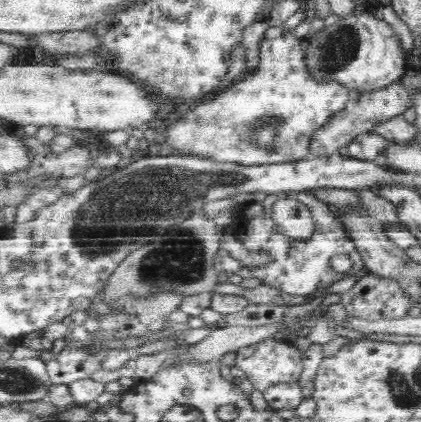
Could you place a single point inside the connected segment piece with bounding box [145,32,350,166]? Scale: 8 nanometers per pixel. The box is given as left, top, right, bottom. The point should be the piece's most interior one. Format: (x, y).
(268, 118)

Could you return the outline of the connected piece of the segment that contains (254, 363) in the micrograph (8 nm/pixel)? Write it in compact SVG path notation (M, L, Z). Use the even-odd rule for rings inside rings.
M274 338L235 352L235 366L242 370L254 389L263 392L276 382L296 382L302 372L302 353Z

